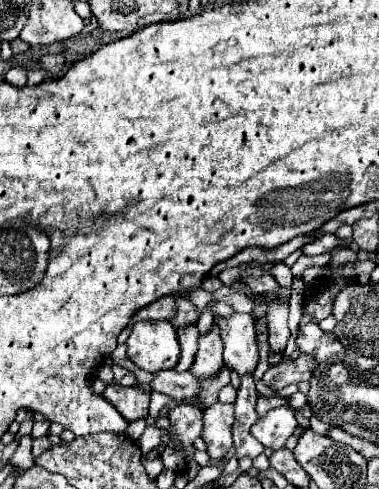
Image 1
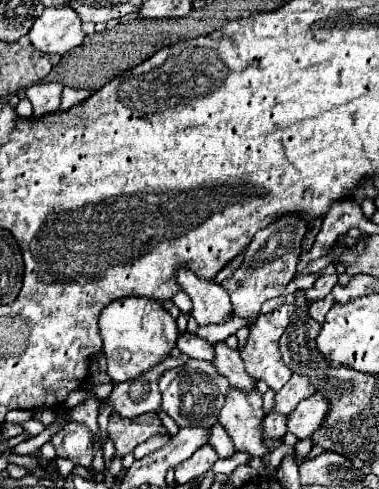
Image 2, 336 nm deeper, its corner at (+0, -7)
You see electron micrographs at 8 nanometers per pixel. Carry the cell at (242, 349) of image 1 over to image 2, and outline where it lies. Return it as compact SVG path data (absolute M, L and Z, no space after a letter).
M178 270L176 282L180 290L184 290L190 300L192 300L192 318L200 324L222 324L230 318L232 314L232 304L226 294L226 290L212 282L212 280L202 280L194 276L192 270Z

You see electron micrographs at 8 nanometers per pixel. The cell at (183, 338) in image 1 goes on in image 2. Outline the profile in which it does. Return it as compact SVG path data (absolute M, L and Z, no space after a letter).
M188 360L184 366L168 370L160 380L162 410L180 426L202 426L210 428L218 422L218 412L226 400L230 384L224 376L218 374L214 364L206 360Z

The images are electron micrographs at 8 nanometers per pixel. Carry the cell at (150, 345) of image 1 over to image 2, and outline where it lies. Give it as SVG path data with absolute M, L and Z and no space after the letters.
M122 298L110 302L104 312L100 312L98 324L102 336L102 352L108 362L106 372L114 384L132 380L156 366L170 354L178 340L176 320L164 310L160 302L150 298Z

